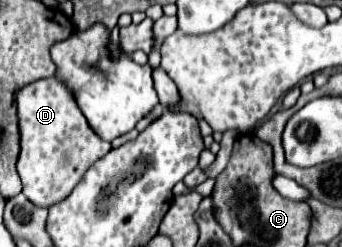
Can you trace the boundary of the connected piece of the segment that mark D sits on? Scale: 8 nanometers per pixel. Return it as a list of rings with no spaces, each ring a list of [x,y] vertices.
[[[56,77],[38,79],[22,87],[16,95],[16,103],[18,103],[18,117],[20,117],[20,145],[22,145],[18,157],[18,173],[24,185],[22,193],[28,197],[32,205],[48,209],[50,205],[64,201],[74,191],[78,181],[82,181],[86,169],[90,169],[94,161],[104,157],[112,149],[112,145],[108,141],[102,141],[94,133],[94,129],[90,129],[90,123],[86,121],[84,113],[78,109],[78,103],[74,101],[74,91],[68,85],[62,85],[62,81],[58,81]]]

